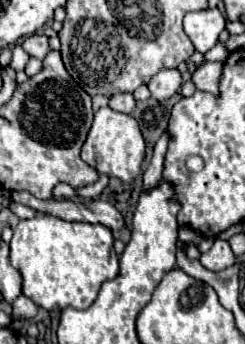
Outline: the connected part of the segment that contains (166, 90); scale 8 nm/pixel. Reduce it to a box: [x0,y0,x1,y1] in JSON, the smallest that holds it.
[148,68,182,102]

